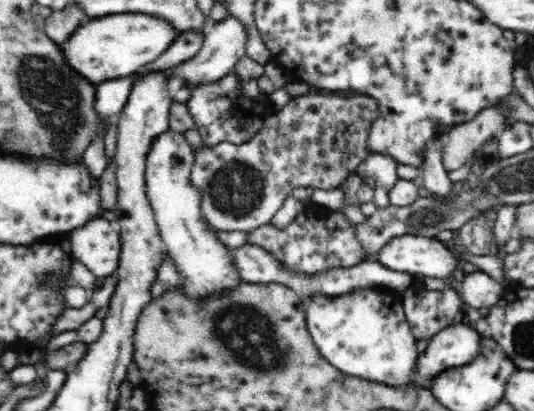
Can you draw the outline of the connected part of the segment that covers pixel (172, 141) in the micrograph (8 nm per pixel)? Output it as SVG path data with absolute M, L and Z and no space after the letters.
M168 130L150 147L146 158L146 188L154 220L161 236L165 254L169 254L180 275L178 287L193 300L204 300L218 296L224 290L236 288L243 282L234 259L232 249L226 247L212 231L206 217L202 215L202 193L190 183L190 170L194 166L194 150L180 133Z

